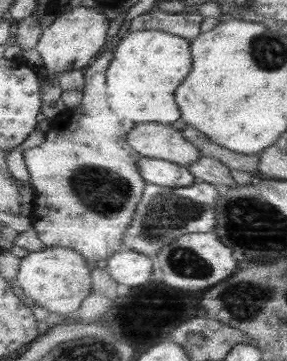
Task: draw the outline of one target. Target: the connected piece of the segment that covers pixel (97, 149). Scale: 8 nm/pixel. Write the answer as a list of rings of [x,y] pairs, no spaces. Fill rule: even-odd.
[[[112,51],[103,52],[84,69],[85,87],[81,104],[68,110],[66,122],[52,123],[51,130],[46,133],[41,144],[22,153],[37,193],[38,209],[32,217],[32,228],[38,231],[38,236],[48,248],[71,247],[86,257],[87,261],[94,262],[130,250],[124,245],[124,235],[133,222],[137,205],[147,189],[147,180],[139,169],[139,161],[143,155],[126,139],[137,123],[116,114],[107,101],[107,69],[114,57]]]

